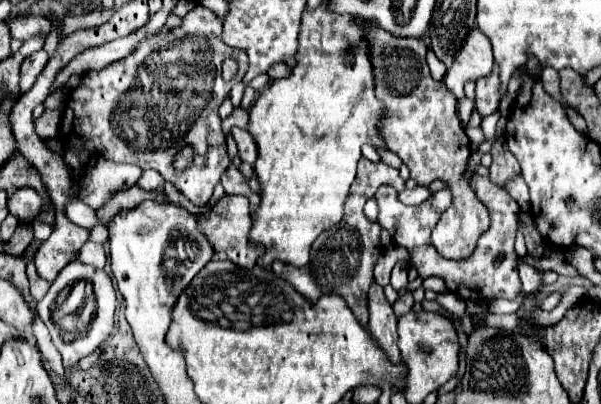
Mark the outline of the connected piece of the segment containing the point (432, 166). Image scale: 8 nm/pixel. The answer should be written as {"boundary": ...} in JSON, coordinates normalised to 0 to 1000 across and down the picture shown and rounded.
{"boundary":[[[624,54],[617,64],[611,64],[611,74],[614,74],[611,99],[617,114],[617,153],[624,168],[624,203],[627,203],[624,233],[644,267],[644,292],[637,292],[641,351],[647,361],[647,371],[657,376],[671,396],[671,406],[684,421],[684,441],[691,441],[700,460],[707,460],[710,450],[720,450],[720,446],[737,446],[740,465],[750,470],[750,485],[754,485],[750,525],[740,525],[734,535],[734,545],[727,550],[727,559],[720,569],[720,609],[740,639],[750,639],[750,644],[777,639],[790,619],[797,584],[814,564],[814,525],[804,510],[804,500],[797,500],[797,490],[784,470],[780,441],[774,436],[780,386],[784,386],[784,361],[780,361],[780,342],[760,292],[760,243],[754,228],[744,223],[740,208],[724,203],[717,193],[717,178],[714,178],[710,149],[707,149],[710,114],[700,99],[661,94],[654,84],[641,79],[637,69],[631,69]]]}

